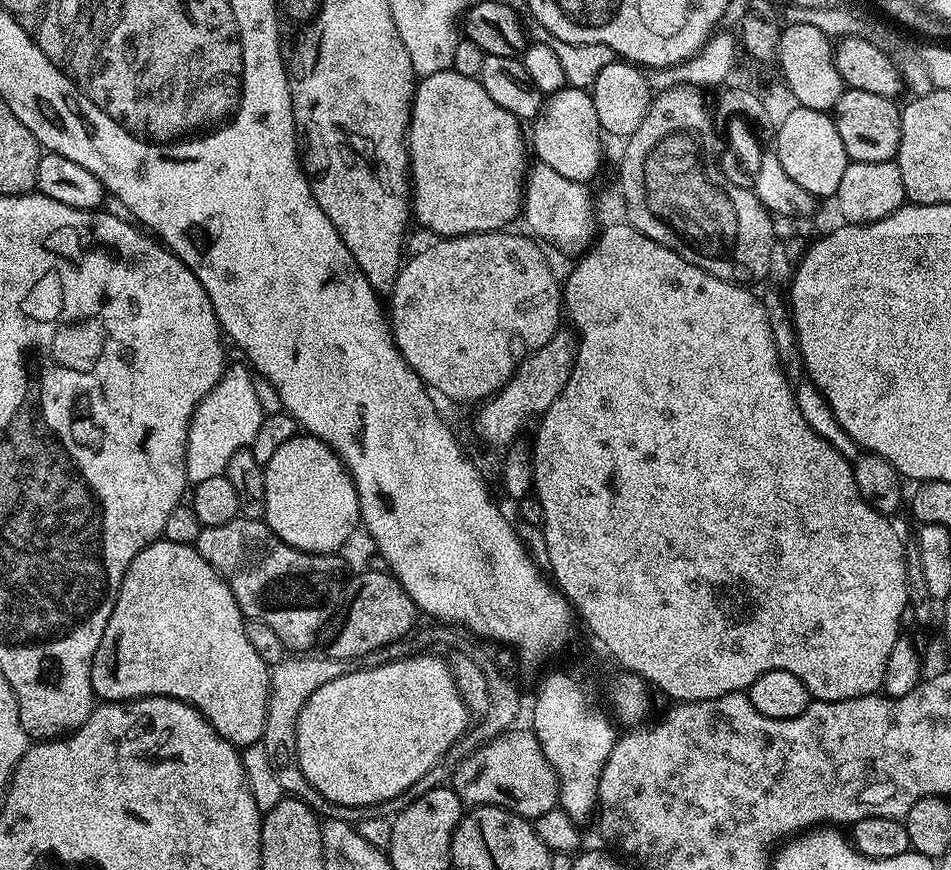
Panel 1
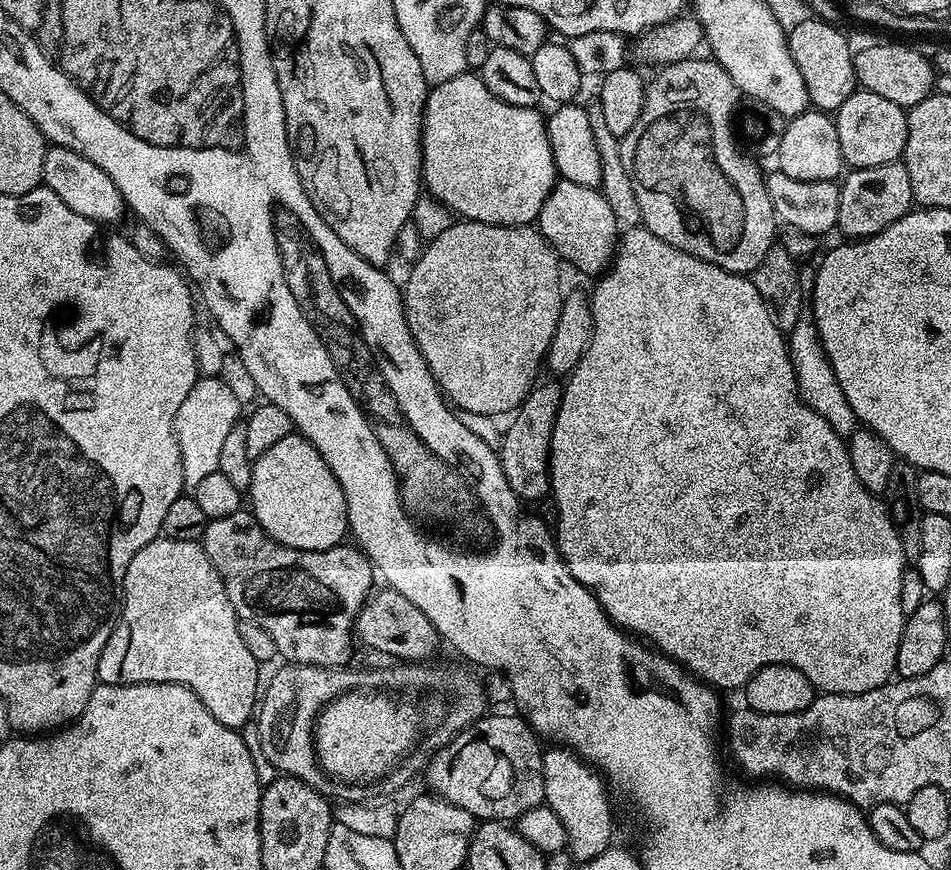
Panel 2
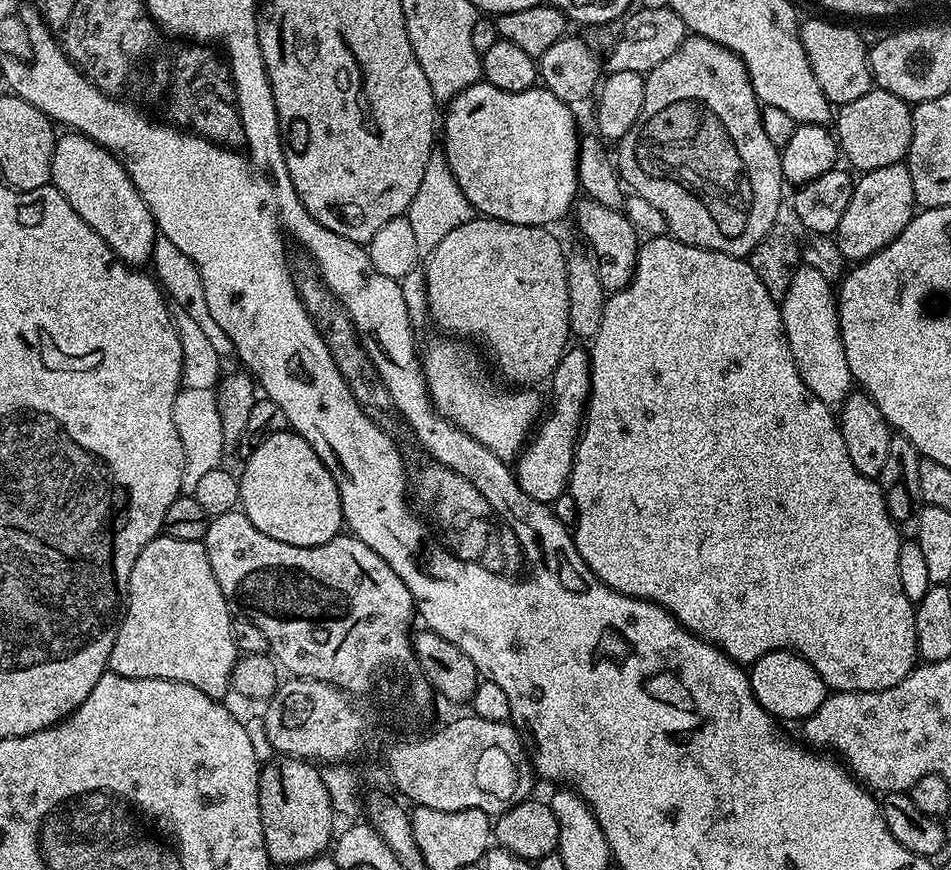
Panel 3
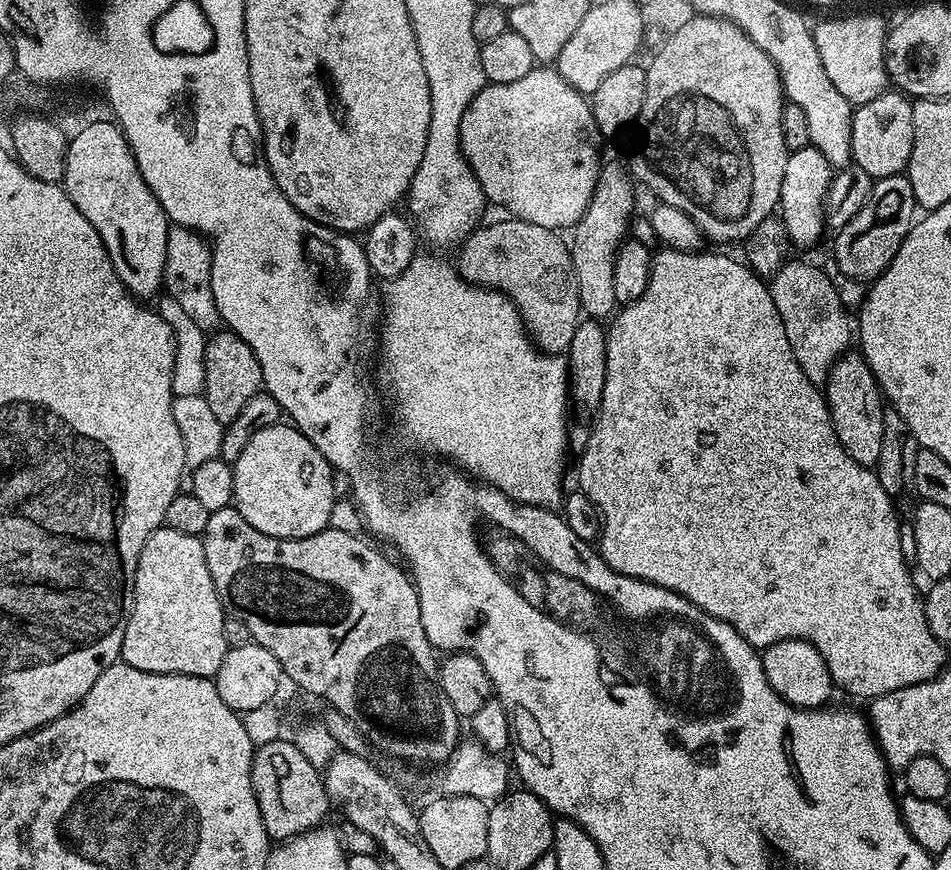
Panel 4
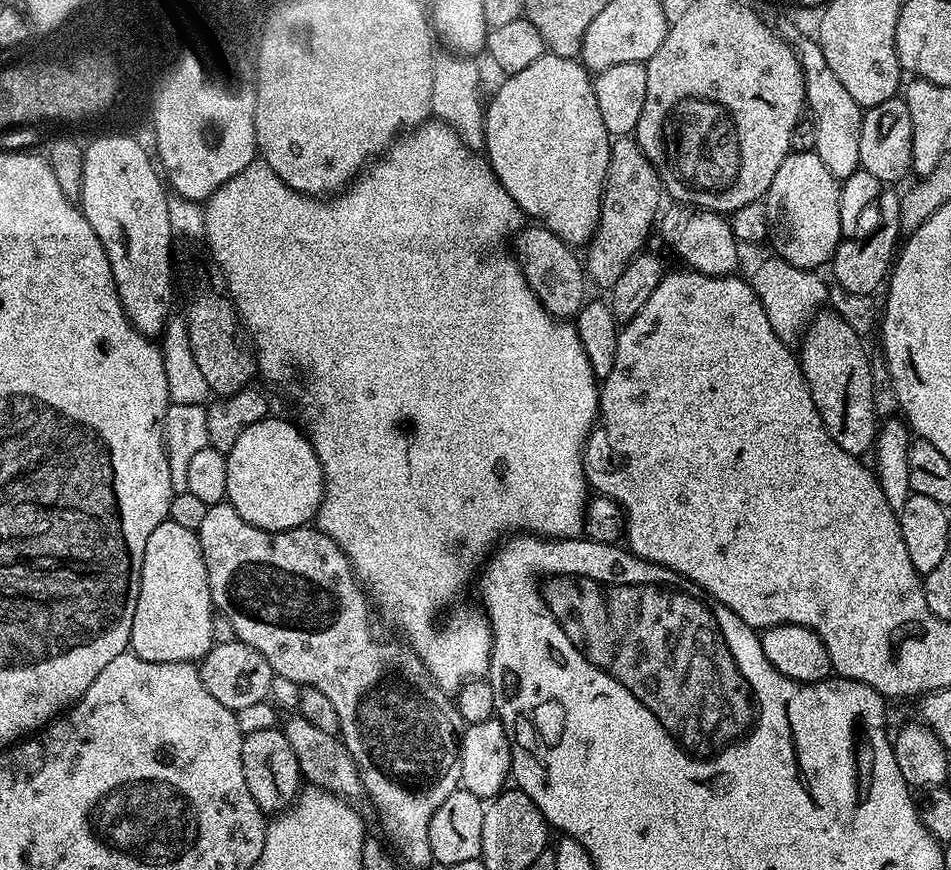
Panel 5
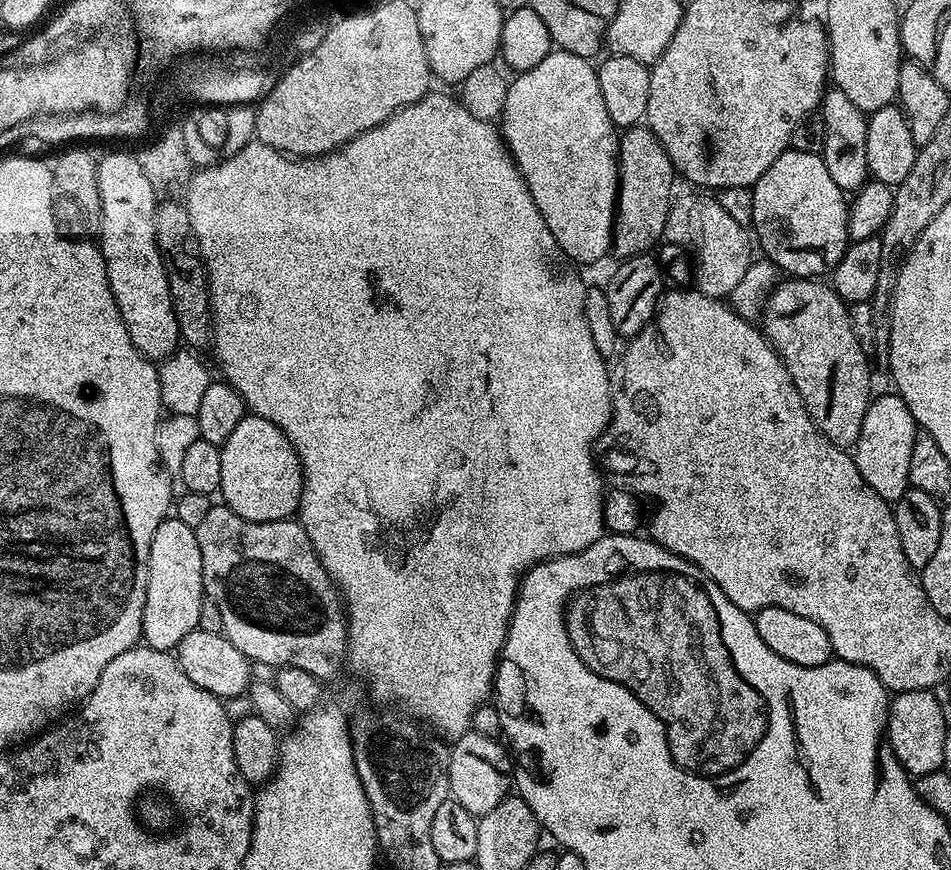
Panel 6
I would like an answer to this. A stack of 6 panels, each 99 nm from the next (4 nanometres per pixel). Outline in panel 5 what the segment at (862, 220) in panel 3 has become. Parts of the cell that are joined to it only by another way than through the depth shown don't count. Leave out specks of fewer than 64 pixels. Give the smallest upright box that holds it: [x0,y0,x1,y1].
[830,190,902,297]

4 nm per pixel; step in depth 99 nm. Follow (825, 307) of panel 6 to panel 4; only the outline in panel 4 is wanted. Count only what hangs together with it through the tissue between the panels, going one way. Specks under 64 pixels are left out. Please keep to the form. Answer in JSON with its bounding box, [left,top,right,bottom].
[826,351,886,466]

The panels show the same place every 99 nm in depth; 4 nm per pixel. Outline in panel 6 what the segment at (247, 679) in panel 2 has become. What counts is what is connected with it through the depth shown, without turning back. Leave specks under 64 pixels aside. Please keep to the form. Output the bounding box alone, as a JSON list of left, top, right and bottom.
[142,518,206,652]

